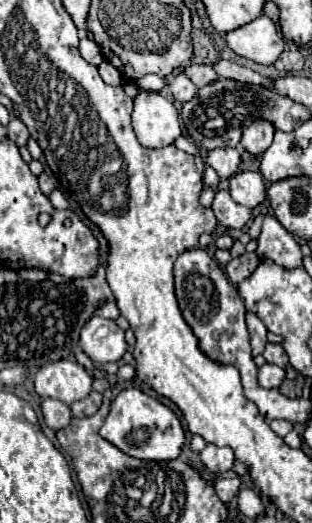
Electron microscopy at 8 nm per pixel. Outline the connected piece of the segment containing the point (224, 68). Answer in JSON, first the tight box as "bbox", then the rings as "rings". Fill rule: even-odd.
{"bbox":[212,59,272,87],"rings":[[[218,59],[218,63],[212,63],[212,69],[218,73],[218,77],[228,77],[228,79],[234,79],[234,81],[242,81],[242,83],[254,83],[254,85],[266,85],[266,87],[272,87],[272,81],[262,77],[260,73],[248,69],[248,67],[242,67],[242,65],[236,65],[234,61],[224,61],[224,59]]]}

